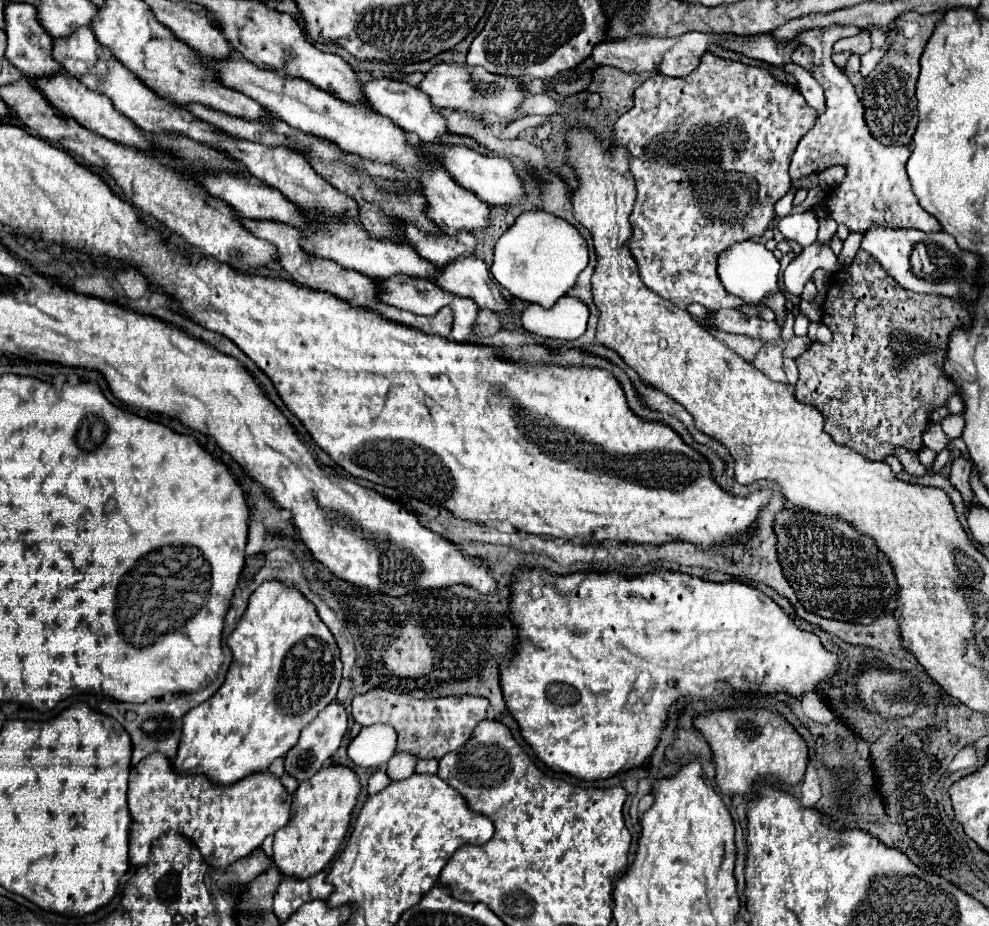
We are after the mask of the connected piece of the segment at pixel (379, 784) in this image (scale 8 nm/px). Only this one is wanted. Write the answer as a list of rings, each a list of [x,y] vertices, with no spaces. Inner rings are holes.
[[[377,770],[371,778],[369,778],[369,784],[367,784],[367,792],[369,794],[377,794],[379,790],[383,790],[387,784],[389,784],[389,776],[383,772],[383,770]]]

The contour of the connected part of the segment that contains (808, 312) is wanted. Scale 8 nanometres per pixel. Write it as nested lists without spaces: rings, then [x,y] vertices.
[[[801,300],[799,310],[801,310],[801,314],[805,314],[809,320],[819,320],[819,318],[821,318],[821,306],[815,304],[815,302],[805,302],[805,300]]]

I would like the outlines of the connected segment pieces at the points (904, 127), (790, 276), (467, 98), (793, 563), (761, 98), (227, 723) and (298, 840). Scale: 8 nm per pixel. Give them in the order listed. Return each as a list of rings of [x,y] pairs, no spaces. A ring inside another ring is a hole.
[[[907,12],[897,18],[897,36],[893,44],[887,48],[883,60],[875,66],[875,70],[863,78],[859,84],[859,98],[865,108],[865,122],[873,138],[877,138],[881,144],[891,146],[909,146],[911,138],[917,130],[917,98],[915,98],[915,86],[919,76],[919,58],[923,54],[923,48],[935,28],[935,24],[941,20],[941,12],[935,14],[917,14]]]
[[[817,242],[811,248],[803,248],[803,254],[795,256],[787,266],[787,270],[783,272],[785,290],[791,296],[799,296],[803,292],[803,286],[817,268],[825,268],[827,272],[831,272],[835,270],[835,264],[837,256],[831,252],[831,248],[819,246]]]
[[[435,64],[425,78],[417,84],[419,90],[423,90],[435,108],[451,108],[451,110],[463,110],[469,114],[483,114],[483,112],[495,112],[499,116],[513,116],[517,112],[517,106],[527,96],[519,80],[507,80],[505,76],[495,76],[489,72],[483,72],[483,68],[471,68],[471,66],[459,66],[459,64]]]
[[[785,508],[775,516],[773,530],[783,574],[805,610],[841,622],[871,624],[887,610],[887,602],[897,596],[899,586],[889,558],[875,546],[873,538],[863,536],[849,522],[811,514],[803,508]],[[859,588],[883,588],[883,596],[873,596],[873,590]]]
[[[705,54],[701,64],[685,78],[665,78],[659,74],[647,78],[635,90],[633,108],[629,112],[625,112],[615,124],[615,140],[619,144],[627,144],[627,150],[631,154],[631,172],[635,176],[635,184],[637,184],[637,198],[635,198],[635,206],[631,212],[633,236],[629,240],[629,246],[631,246],[631,252],[633,252],[637,264],[639,264],[639,274],[641,274],[641,280],[645,282],[645,286],[651,288],[661,298],[671,300],[679,308],[687,308],[687,304],[691,304],[691,302],[699,302],[707,310],[741,308],[745,302],[737,296],[731,296],[723,288],[723,282],[719,280],[719,274],[717,274],[719,256],[723,250],[731,248],[735,242],[743,242],[743,240],[763,234],[767,230],[767,226],[773,222],[773,206],[779,198],[783,198],[787,194],[787,190],[791,186],[791,178],[787,172],[791,156],[793,156],[799,140],[815,126],[815,122],[817,122],[815,108],[811,108],[805,102],[805,98],[801,96],[801,92],[795,86],[779,82],[765,68],[747,66],[747,64],[733,62],[733,60],[723,60],[723,58],[717,58],[715,54]]]
[[[275,580],[261,584],[251,594],[249,606],[237,628],[231,632],[227,646],[233,660],[225,682],[211,700],[187,712],[179,750],[173,760],[173,770],[177,774],[199,774],[217,786],[229,786],[253,772],[263,772],[275,758],[285,756],[297,744],[301,730],[335,700],[341,684],[339,648],[331,630],[325,628],[309,600],[299,596],[295,588],[283,588],[283,584]]]
[[[345,766],[321,768],[311,780],[299,784],[291,804],[291,820],[275,832],[273,840],[273,862],[283,876],[307,880],[333,860],[349,830],[351,810],[357,804],[359,788],[357,774]]]

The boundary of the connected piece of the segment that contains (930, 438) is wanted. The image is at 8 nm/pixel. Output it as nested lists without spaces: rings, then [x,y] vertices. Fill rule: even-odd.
[[[929,422],[929,426],[927,426],[927,432],[923,434],[923,442],[925,442],[927,448],[931,448],[931,450],[935,450],[935,452],[941,452],[943,448],[949,446],[949,438],[947,438],[945,432],[943,432],[939,426],[935,426],[933,422]]]

